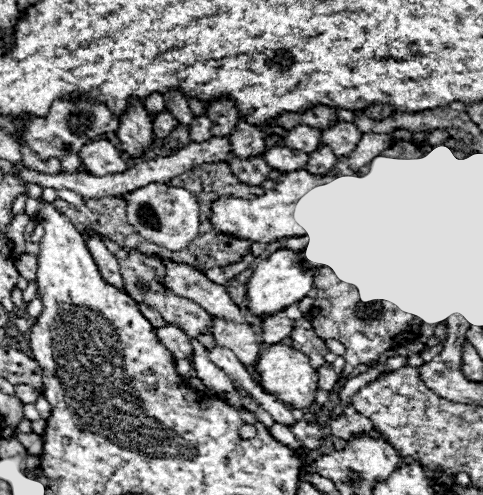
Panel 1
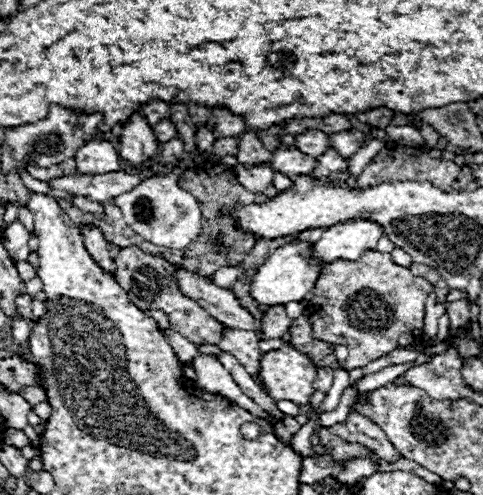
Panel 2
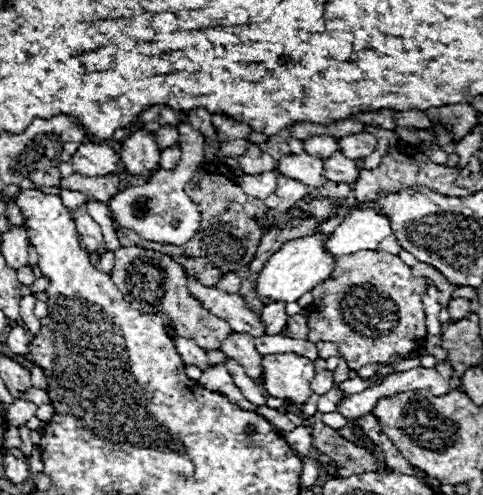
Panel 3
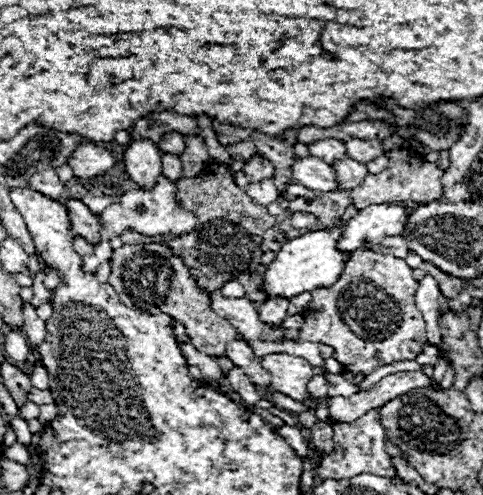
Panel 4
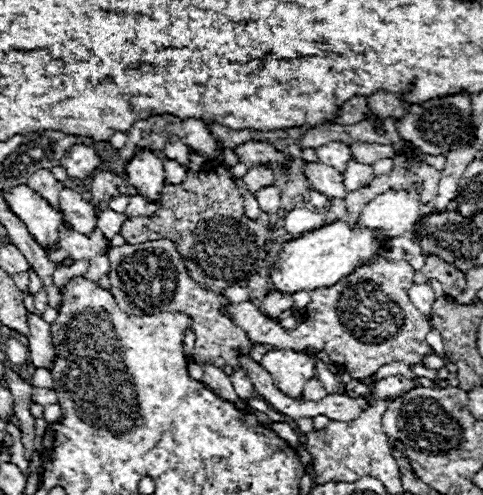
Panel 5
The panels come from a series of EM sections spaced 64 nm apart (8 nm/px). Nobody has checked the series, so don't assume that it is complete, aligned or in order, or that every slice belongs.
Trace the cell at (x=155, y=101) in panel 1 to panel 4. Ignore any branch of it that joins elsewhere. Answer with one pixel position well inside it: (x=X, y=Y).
(x=154, y=126)

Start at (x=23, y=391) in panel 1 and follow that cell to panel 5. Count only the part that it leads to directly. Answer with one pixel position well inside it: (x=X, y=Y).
(x=43, y=396)

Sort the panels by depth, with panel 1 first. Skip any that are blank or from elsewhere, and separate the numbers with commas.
1, 2, 3, 4, 5

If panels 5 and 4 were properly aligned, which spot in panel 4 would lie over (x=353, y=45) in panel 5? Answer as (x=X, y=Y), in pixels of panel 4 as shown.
(x=353, y=45)

